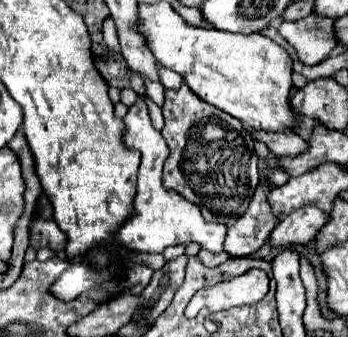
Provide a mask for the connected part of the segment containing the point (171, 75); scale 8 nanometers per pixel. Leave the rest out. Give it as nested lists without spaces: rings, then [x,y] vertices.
[[[157,63],[157,69],[159,73],[160,82],[163,84],[165,89],[178,89],[182,85],[182,77],[180,74],[165,68],[161,64]]]

